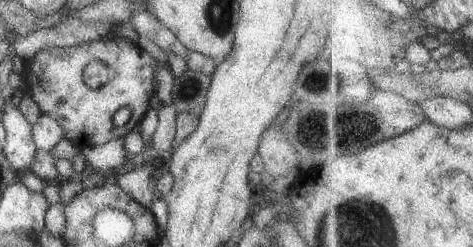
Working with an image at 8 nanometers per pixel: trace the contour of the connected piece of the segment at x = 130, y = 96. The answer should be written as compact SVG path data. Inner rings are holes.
M114 36L79 43L71 47L44 47L25 61L26 72L30 74L30 94L36 101L42 115L52 116L64 130L64 136L80 146L106 144L115 138L124 137L138 127L150 106L150 99L155 95L154 68L157 53L144 50L140 45L126 38ZM90 62L102 62L110 71L110 82L100 88L90 88L82 74ZM122 106L132 110L131 118L123 126L113 123L114 113Z

